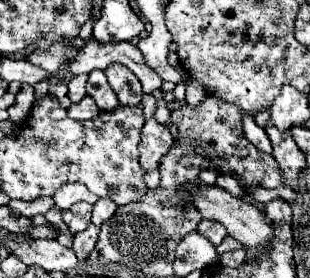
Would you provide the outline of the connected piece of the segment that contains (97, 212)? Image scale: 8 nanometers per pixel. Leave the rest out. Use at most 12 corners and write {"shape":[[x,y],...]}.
{"shape":[[100,198],[94,204],[92,224],[100,226],[116,204],[112,198]]}

